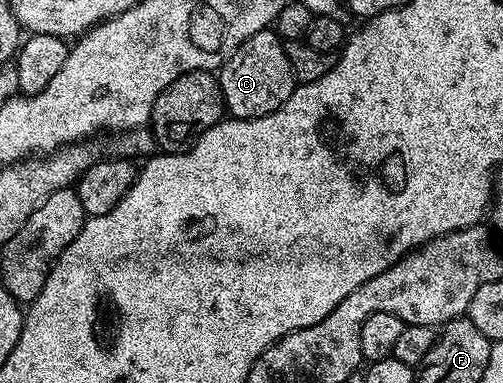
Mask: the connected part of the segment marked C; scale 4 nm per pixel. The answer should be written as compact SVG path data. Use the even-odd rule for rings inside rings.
M274 29L252 33L252 37L244 41L244 45L231 53L230 58L217 72L217 77L225 110L235 119L264 117L280 109L280 105L284 105L284 101L288 101L288 97L296 89L286 43Z

